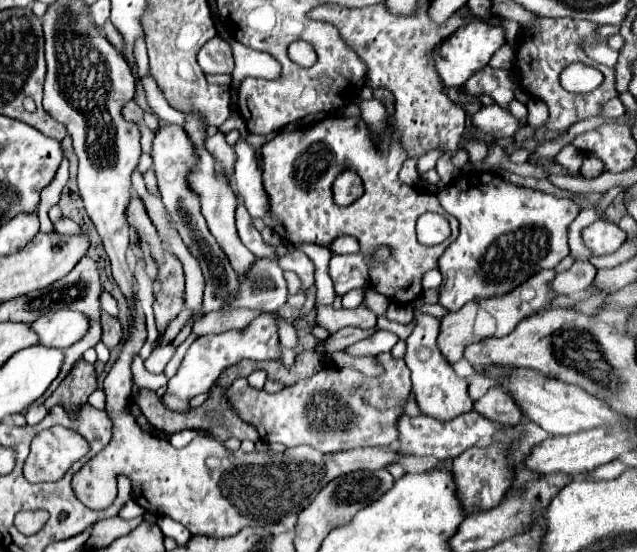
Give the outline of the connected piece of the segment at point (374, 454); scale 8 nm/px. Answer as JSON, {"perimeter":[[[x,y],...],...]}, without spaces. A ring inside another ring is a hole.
{"perimeter":[[[138,310],[128,312],[128,336],[122,346],[122,352],[118,360],[114,362],[112,370],[108,372],[104,380],[104,394],[106,394],[106,412],[112,418],[112,440],[110,444],[94,458],[90,460],[76,476],[74,476],[74,492],[80,496],[82,504],[88,504],[92,510],[100,510],[112,504],[116,498],[116,476],[124,474],[132,482],[132,492],[136,492],[136,504],[140,504],[144,510],[156,514],[156,516],[168,516],[180,524],[184,524],[194,536],[234,536],[246,526],[270,526],[280,522],[286,514],[298,514],[302,512],[320,488],[334,480],[336,476],[344,476],[354,470],[378,470],[386,468],[392,462],[398,462],[400,456],[396,456],[396,450],[392,448],[356,448],[348,452],[332,452],[324,454],[310,446],[298,446],[288,448],[282,454],[270,454],[270,452],[228,452],[220,440],[214,436],[196,436],[186,448],[174,448],[166,438],[152,436],[150,432],[142,430],[134,416],[130,414],[132,404],[132,370],[130,364],[134,356],[140,354],[140,348],[146,342],[146,322],[144,314]]]}

